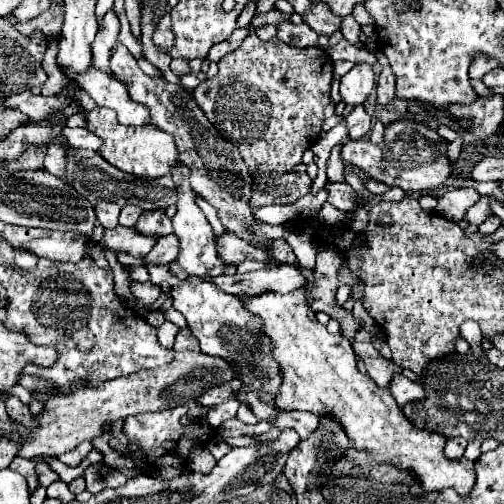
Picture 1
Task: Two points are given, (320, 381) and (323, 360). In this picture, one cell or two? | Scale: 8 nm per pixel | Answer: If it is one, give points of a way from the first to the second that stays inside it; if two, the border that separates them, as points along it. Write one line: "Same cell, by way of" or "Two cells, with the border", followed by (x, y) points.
Same cell, by way of (326, 371)

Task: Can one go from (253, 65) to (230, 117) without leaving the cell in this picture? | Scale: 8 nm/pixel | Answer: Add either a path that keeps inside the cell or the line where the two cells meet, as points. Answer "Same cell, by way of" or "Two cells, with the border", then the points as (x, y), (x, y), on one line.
Same cell, by way of (243, 92)

